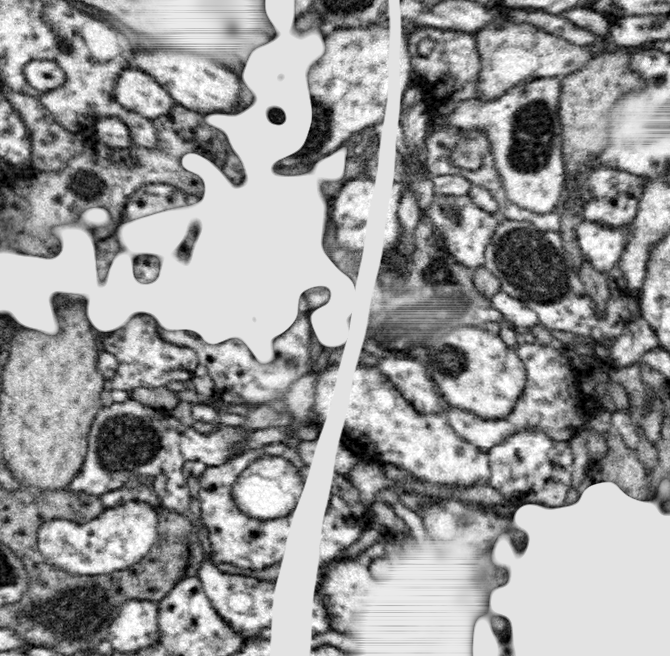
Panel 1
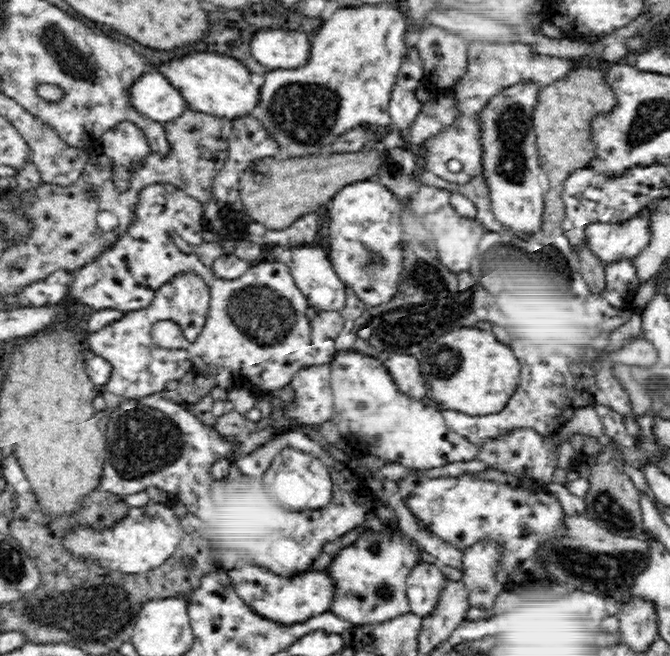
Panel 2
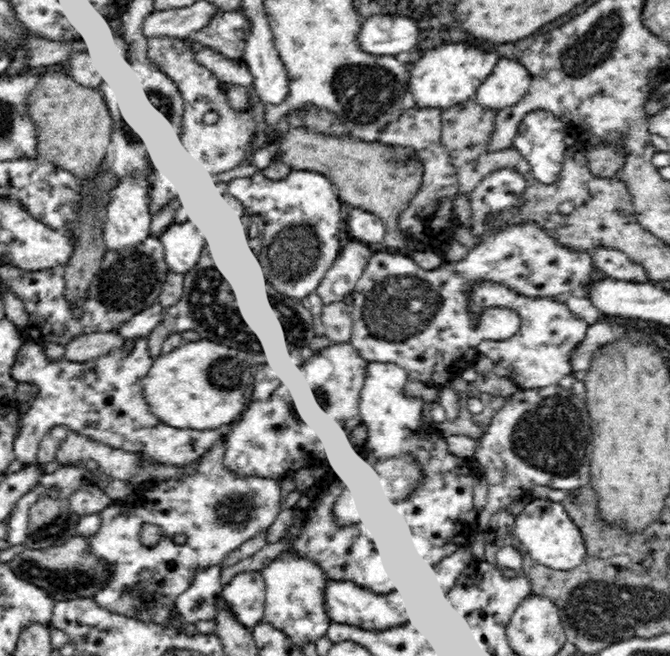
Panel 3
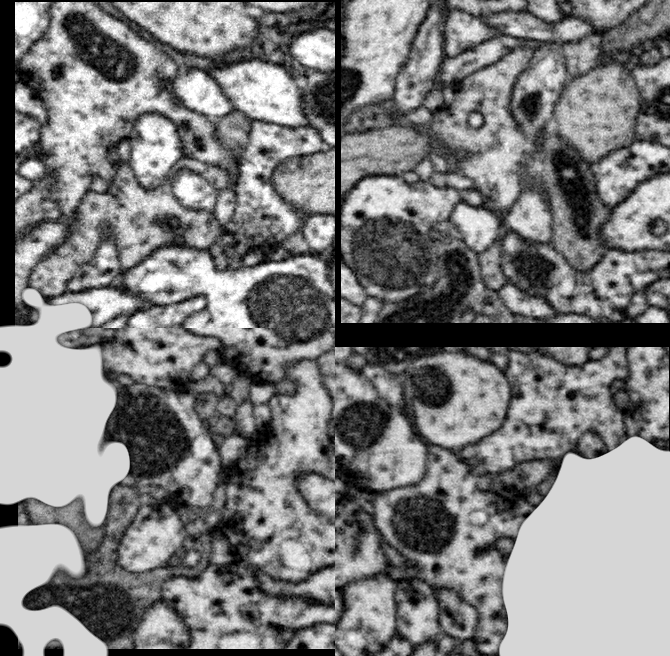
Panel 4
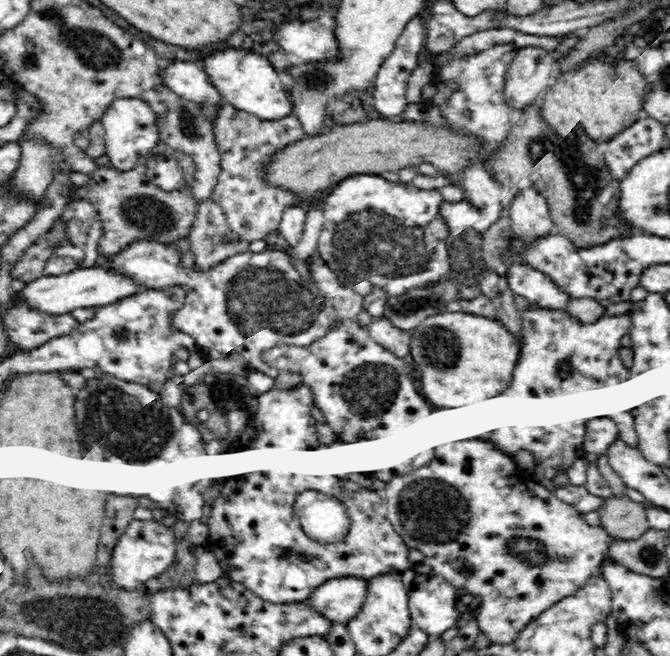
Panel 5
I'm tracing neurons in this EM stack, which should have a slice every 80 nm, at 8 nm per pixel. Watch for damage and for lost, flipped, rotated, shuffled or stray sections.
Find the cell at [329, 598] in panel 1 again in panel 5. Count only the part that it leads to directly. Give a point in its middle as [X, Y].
[384, 623]

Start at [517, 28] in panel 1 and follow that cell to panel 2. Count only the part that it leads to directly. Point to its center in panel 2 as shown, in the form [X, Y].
[493, 67]

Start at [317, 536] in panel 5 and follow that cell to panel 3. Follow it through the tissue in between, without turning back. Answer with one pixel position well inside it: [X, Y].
[392, 480]

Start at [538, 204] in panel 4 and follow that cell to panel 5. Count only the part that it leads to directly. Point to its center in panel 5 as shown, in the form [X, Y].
[531, 218]

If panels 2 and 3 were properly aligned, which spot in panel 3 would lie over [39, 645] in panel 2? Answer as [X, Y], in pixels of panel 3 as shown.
[654, 641]

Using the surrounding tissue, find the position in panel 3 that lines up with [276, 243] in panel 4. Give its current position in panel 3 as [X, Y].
[410, 240]

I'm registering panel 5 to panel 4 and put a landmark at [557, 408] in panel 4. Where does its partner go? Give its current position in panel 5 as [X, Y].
[566, 370]

